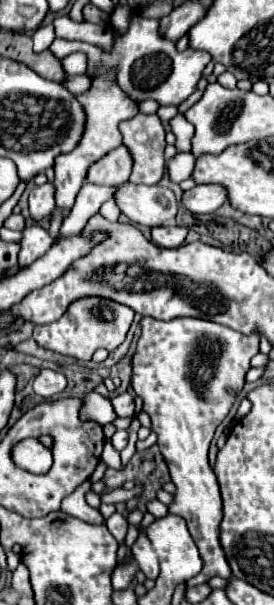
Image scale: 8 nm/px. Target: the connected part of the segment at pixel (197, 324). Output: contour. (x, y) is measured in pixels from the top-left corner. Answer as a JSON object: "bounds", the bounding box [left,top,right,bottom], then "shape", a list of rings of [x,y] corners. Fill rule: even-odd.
{"bounds":[132,318,258,586],"shape":[[[142,318],[142,332],[132,354],[132,388],[144,400],[144,412],[152,420],[152,430],[158,434],[160,452],[170,468],[176,484],[170,512],[188,522],[202,556],[202,570],[186,584],[196,586],[212,576],[230,578],[230,566],[218,542],[218,524],[222,520],[222,498],[216,476],[208,466],[208,446],[216,426],[226,418],[236,394],[244,386],[244,374],[250,368],[250,358],[258,354],[258,334],[244,336],[228,326],[220,326],[200,318],[174,318],[168,322]]]}

